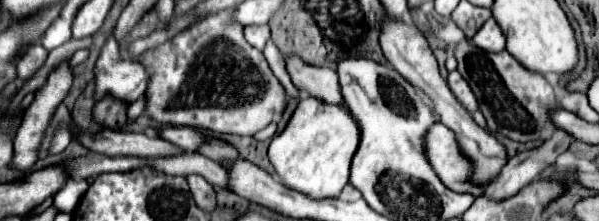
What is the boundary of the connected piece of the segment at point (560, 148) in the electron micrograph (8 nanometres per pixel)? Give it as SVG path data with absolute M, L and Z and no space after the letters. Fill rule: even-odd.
M557 130L543 146L509 158L497 180L493 180L485 188L483 196L491 200L507 200L515 196L521 188L531 184L539 172L543 172L549 164L553 164L555 158L569 148L569 142L571 142L569 134Z

